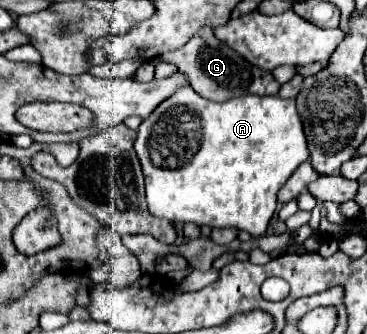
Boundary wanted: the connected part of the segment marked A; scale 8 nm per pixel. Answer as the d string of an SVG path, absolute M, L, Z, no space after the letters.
M182 85L142 121L134 151L142 163L146 201L152 215L172 223L236 227L248 231L252 237L262 237L266 233L276 211L278 189L310 157L304 125L294 99L282 99L278 95L244 95L214 103L200 97L190 85Z

